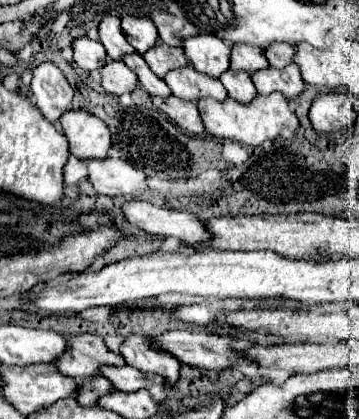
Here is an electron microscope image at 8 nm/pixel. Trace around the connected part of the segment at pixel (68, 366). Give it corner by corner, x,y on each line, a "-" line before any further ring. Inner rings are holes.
86,333
80,337
68,339
68,349
66,349
64,357
60,357
56,361
56,365
58,365
60,373
70,375
78,381
84,381
90,377
98,377
100,367
104,367
104,365
122,367
122,365
126,365
126,361
118,353
112,353
106,347
102,337

